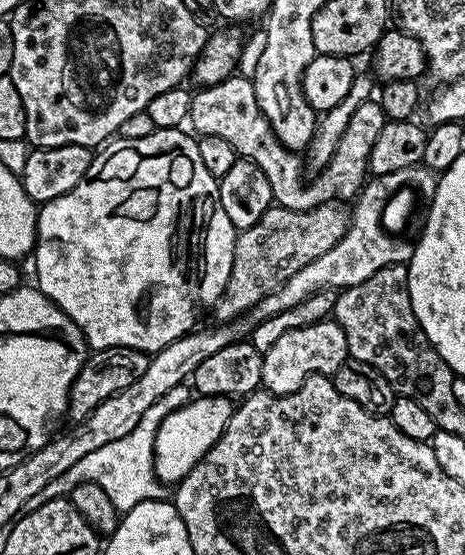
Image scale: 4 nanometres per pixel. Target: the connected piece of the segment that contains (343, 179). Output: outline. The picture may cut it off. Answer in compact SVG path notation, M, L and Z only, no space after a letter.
M232 75L221 83L200 88L199 93L192 96L190 128L198 136L218 135L228 140L240 158L257 163L257 167L261 168L269 180L272 200L282 209L312 209L331 201L350 202L368 180L367 164L371 158L373 143L377 143L377 135L381 135L381 127L387 122L378 100L372 99L357 108L328 165L311 182L301 183L297 179L298 154L285 148L273 130L270 133L255 133L257 95L253 91L251 77L239 76Z

